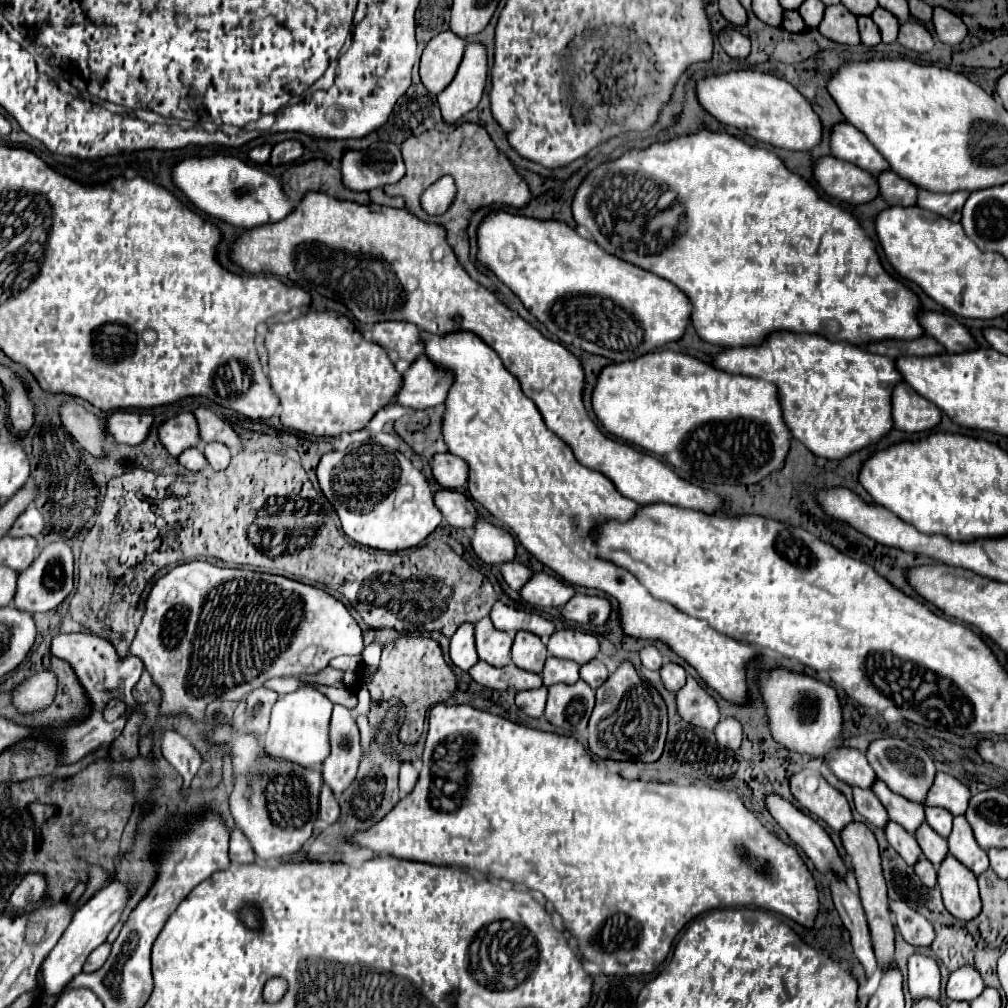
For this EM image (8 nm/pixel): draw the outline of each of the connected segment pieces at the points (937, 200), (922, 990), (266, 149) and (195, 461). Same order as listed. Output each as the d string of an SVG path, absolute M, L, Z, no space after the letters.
M919 189L919 197L917 197L917 205L933 211L949 221L961 221L961 209L967 201L969 193L967 191L957 191L957 193L931 193L925 189Z
M911 955L907 961L909 979L907 987L915 997L933 997L939 993L939 965L933 957L927 955Z
M259 145L259 147L253 147L249 151L249 159L253 163L267 163L269 161L269 153L271 153L271 145Z
M189 447L189 449L185 449L185 451L177 457L177 461L179 461L185 469L189 469L189 471L199 471L199 469L203 469L203 465L205 465L205 455L203 455L203 451L197 449L197 447Z

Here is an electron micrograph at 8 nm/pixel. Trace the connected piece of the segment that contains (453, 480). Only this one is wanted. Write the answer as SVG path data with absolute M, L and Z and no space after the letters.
M451 453L435 455L433 477L445 489L461 489L469 481L469 465L465 459Z

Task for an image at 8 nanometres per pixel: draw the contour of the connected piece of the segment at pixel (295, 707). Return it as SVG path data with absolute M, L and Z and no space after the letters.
M303 685L277 699L271 711L271 725L263 737L269 755L293 761L305 767L319 767L329 755L329 719L333 703L315 687Z

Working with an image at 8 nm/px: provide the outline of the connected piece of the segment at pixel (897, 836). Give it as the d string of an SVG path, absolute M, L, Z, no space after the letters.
M893 821L885 827L885 835L889 845L907 861L907 865L915 865L921 857L921 847L917 839L911 833L905 833L899 829L899 825L893 825Z

